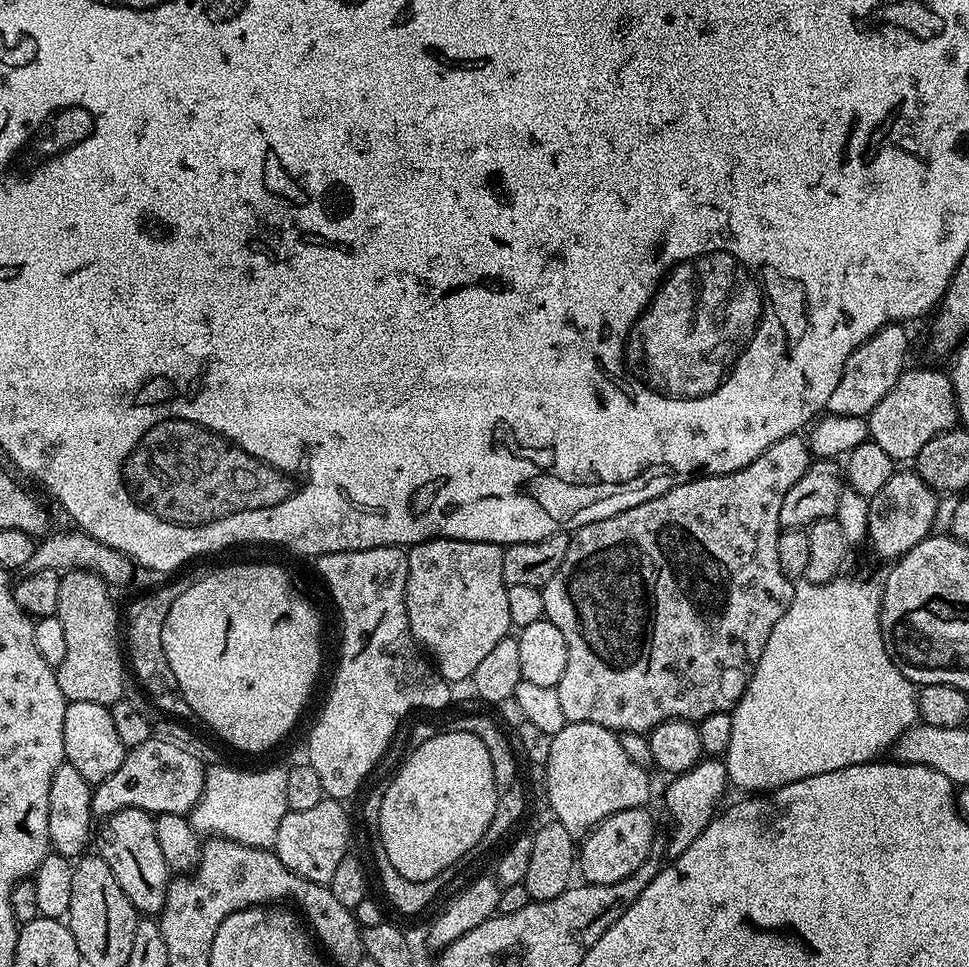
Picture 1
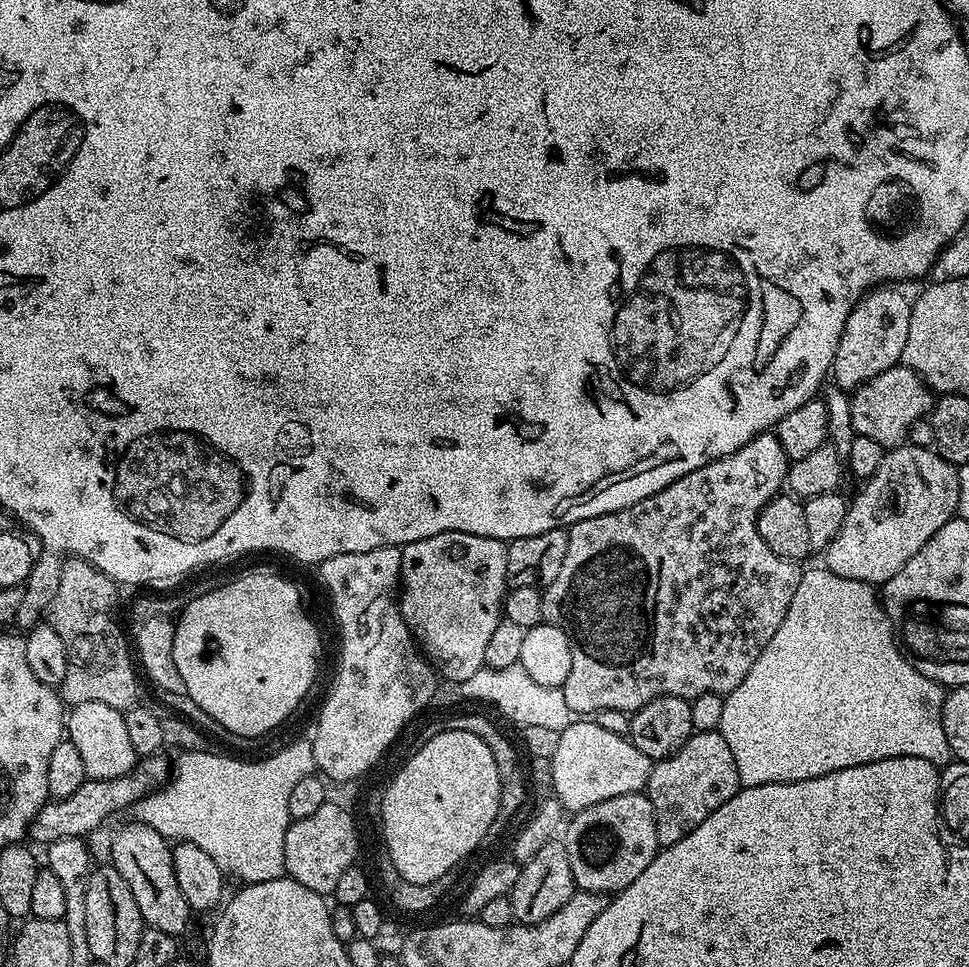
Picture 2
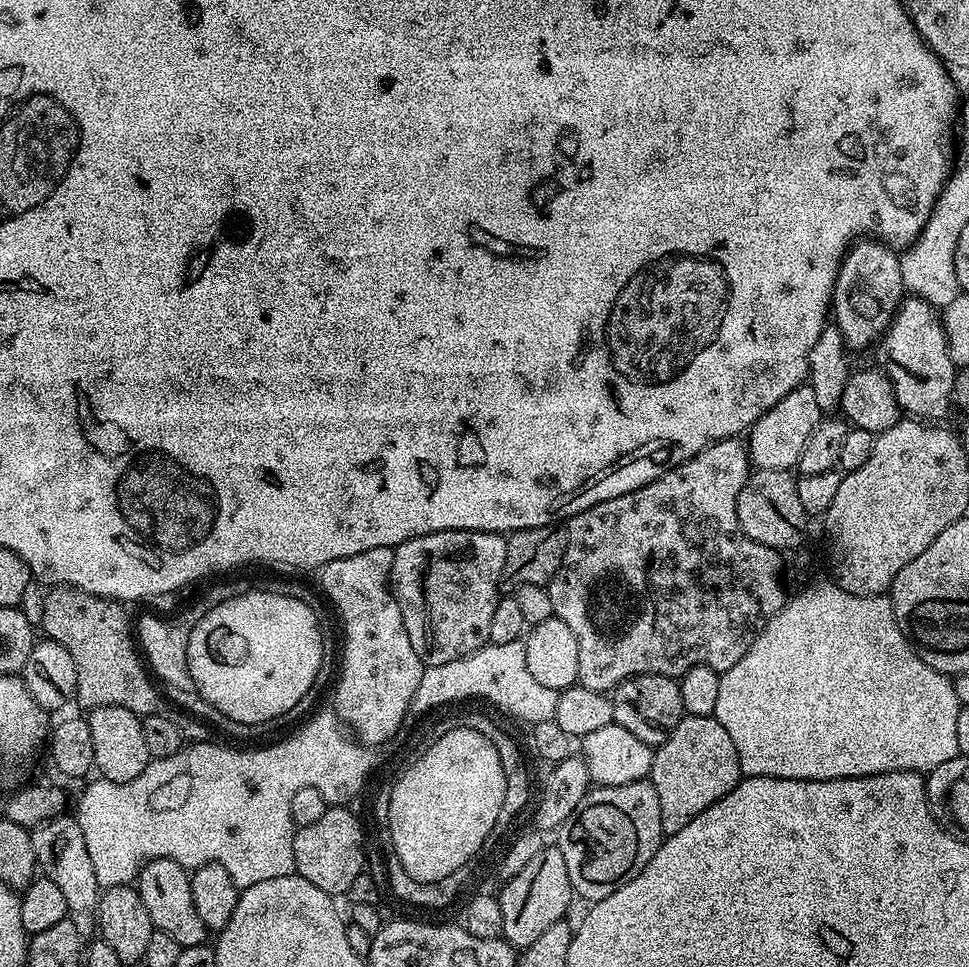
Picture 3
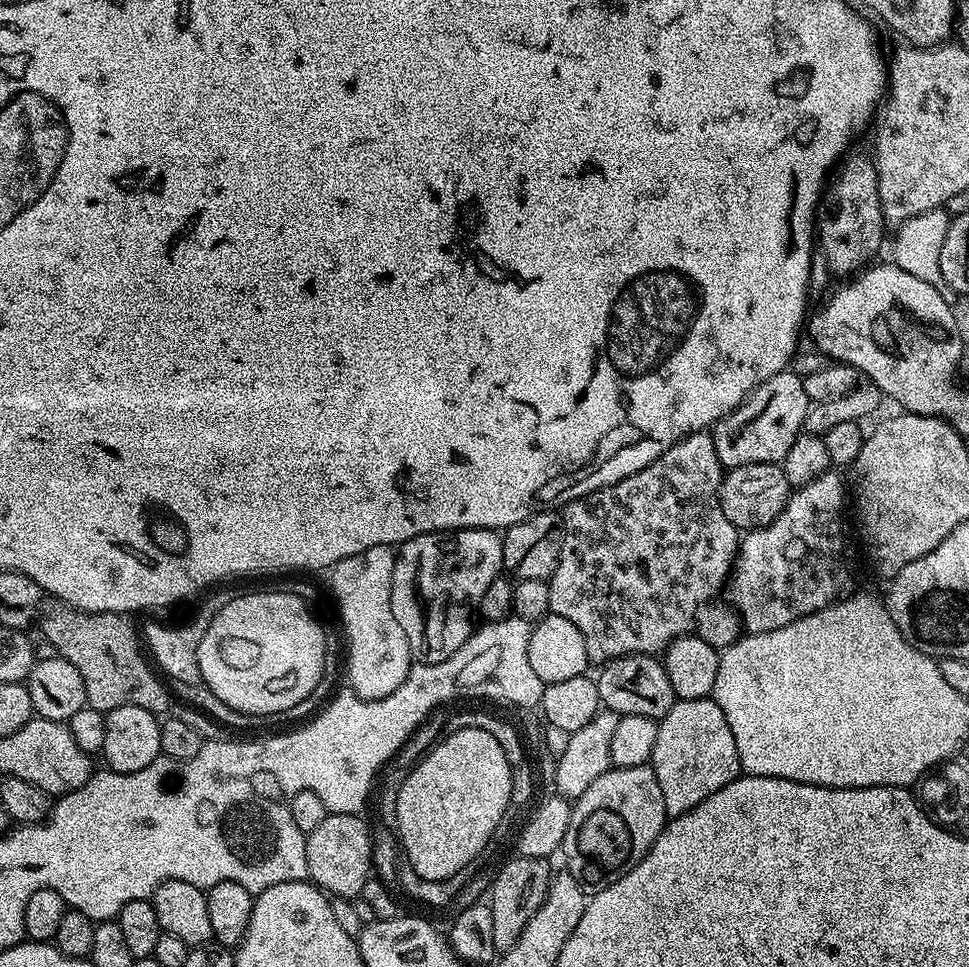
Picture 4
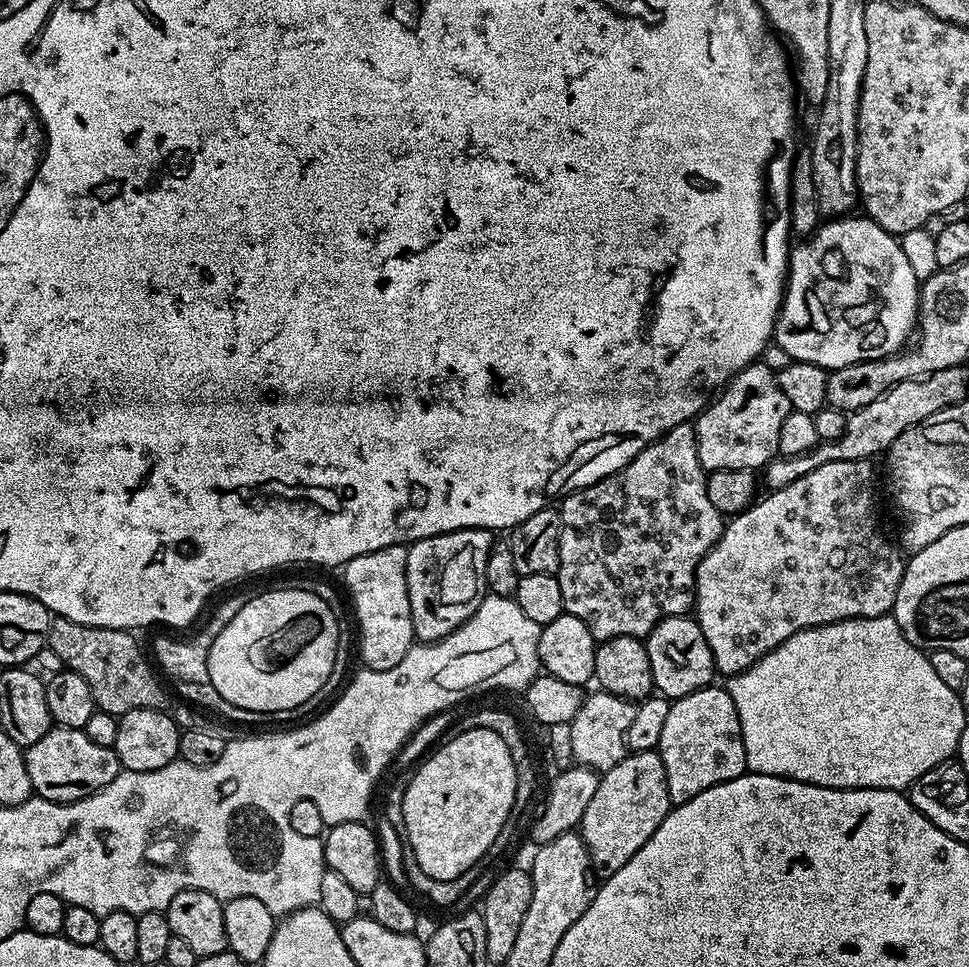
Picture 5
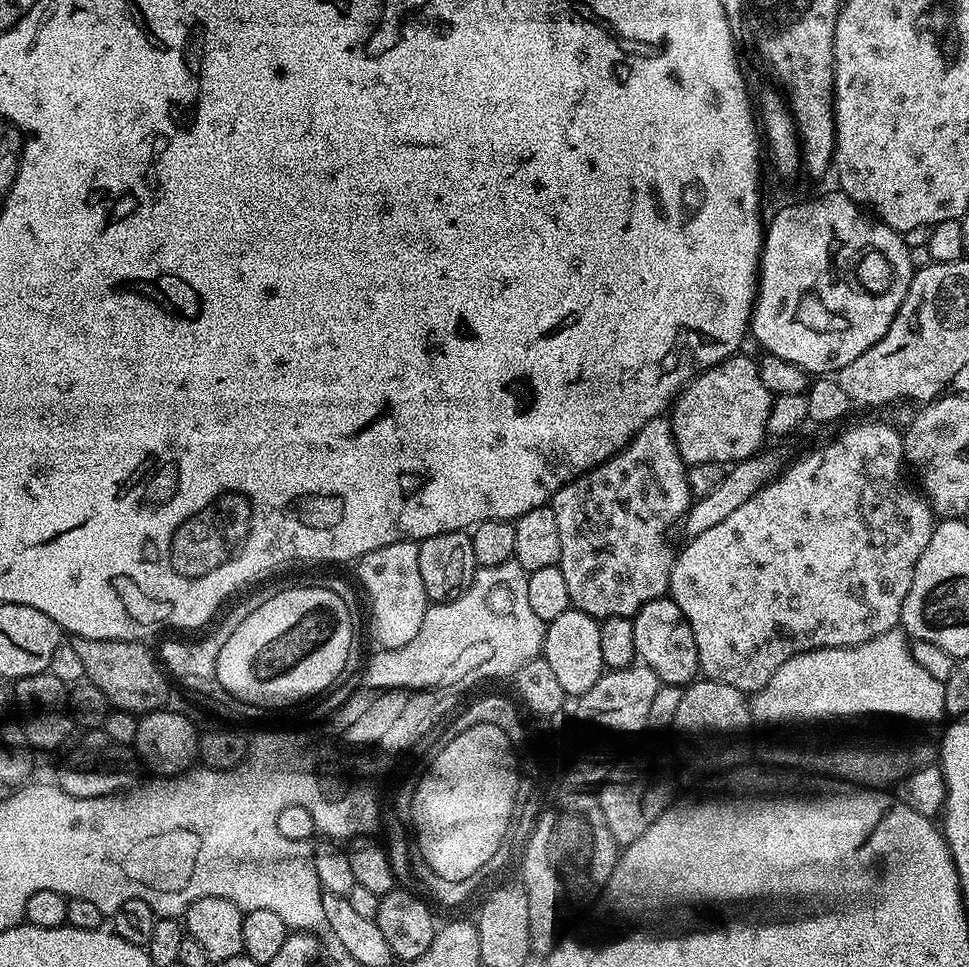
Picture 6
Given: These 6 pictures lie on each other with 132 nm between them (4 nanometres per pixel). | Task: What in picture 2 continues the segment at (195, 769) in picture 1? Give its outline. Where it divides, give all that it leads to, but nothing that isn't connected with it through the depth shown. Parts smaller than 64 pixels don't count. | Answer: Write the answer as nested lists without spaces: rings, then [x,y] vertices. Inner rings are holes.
[[[164,754],[143,757],[132,771],[122,774],[122,778],[110,778],[109,780],[85,780],[70,798],[61,800],[49,799],[38,810],[38,814],[32,819],[30,825],[31,839],[36,839],[41,846],[47,846],[58,842],[58,838],[91,837],[105,827],[104,823],[115,812],[124,812],[133,807],[137,800],[147,796],[149,792],[168,783],[170,775],[170,760]]]

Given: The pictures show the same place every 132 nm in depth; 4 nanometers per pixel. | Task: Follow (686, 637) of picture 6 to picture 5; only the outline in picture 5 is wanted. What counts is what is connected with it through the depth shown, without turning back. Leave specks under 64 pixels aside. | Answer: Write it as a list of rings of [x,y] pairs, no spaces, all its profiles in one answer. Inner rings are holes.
[[[691,615],[668,616],[665,620],[660,620],[646,638],[646,643],[652,687],[669,701],[694,694],[694,690],[702,690],[713,683],[712,676],[717,675],[716,663],[710,654],[710,646],[706,646],[702,630]]]

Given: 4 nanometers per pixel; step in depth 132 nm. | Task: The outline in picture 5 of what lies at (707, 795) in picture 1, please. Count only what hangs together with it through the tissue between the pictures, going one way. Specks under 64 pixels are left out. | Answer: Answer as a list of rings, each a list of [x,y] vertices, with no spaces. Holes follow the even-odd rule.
[[[716,687],[694,690],[694,694],[686,694],[670,703],[658,751],[662,766],[666,766],[666,790],[673,805],[690,802],[690,798],[702,794],[702,790],[730,782],[748,771],[734,698],[730,698],[727,687]]]

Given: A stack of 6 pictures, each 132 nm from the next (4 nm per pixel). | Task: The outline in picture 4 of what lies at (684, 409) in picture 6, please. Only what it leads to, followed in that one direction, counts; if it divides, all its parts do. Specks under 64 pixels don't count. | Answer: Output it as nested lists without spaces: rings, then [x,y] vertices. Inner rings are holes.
[[[785,370],[774,374],[774,378],[766,378],[766,382],[762,382],[752,391],[749,396],[737,406],[729,416],[722,420],[717,420],[714,427],[711,429],[712,437],[714,438],[714,450],[718,452],[718,458],[725,469],[737,468],[738,466],[746,466],[747,464],[780,464],[786,458],[786,454],[790,450],[790,446],[794,446],[794,442],[804,432],[804,419],[810,407],[810,401],[806,393],[804,393],[804,376],[801,373],[792,372],[793,370]]]

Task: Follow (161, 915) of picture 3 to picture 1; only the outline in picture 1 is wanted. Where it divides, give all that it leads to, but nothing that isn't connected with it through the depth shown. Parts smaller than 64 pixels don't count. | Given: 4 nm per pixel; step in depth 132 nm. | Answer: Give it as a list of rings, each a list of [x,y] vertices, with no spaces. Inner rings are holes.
[[[123,808],[111,813],[99,825],[94,836],[95,851],[114,870],[114,878],[118,878],[118,886],[126,890],[126,898],[135,906],[140,914],[159,914],[166,902],[166,890],[170,873],[166,866],[166,858],[162,858],[162,850],[158,847],[158,834],[153,813],[137,808]]]

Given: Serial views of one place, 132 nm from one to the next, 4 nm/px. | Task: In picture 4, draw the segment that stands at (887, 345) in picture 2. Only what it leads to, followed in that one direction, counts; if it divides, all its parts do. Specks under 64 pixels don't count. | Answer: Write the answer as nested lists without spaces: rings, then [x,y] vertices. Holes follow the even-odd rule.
[[[854,152],[843,157],[838,171],[831,177],[830,183],[825,187],[822,197],[822,211],[818,216],[818,244],[826,256],[828,267],[836,274],[838,272],[859,273],[865,265],[877,259],[876,251],[884,244],[886,221],[880,205],[876,166],[869,157],[867,160],[862,153]]]

